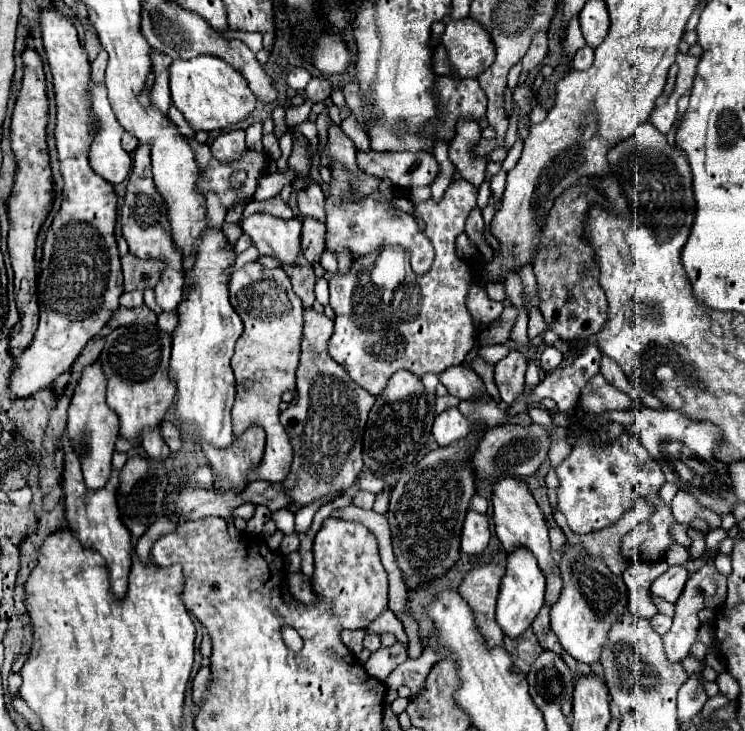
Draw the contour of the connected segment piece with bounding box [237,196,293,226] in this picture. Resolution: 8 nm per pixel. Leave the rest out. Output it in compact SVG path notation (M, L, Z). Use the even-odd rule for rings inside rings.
M275 196L275 198L271 198L271 200L253 200L247 204L237 225L240 226L242 221L247 218L247 216L251 216L254 213L268 213L285 219L290 219L293 217L292 209L289 208L287 204L283 204L283 202L279 200L279 196Z

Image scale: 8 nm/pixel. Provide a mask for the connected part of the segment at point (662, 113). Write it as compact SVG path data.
M669 96L669 100L667 100L665 106L653 110L653 114L651 114L651 124L653 124L661 134L669 134L673 122L675 122L675 116L677 116L677 102L679 102L679 98Z

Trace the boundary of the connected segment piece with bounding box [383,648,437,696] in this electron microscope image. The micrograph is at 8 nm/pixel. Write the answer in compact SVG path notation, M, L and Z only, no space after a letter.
M425 648L423 654L419 658L407 658L403 664L399 664L385 680L383 684L387 688L399 688L399 686L411 686L411 696L417 696L423 686L425 686L425 678L429 674L429 670L433 668L433 664L437 662L437 656L431 648Z

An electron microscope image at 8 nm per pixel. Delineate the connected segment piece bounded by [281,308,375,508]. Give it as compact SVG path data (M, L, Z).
M311 308L303 314L301 362L297 368L299 400L281 412L281 424L293 446L293 464L287 478L281 482L289 502L307 506L323 498L339 498L353 486L361 472L361 434L375 396L357 386L349 374L327 352L327 342L333 334L333 320L317 314Z

